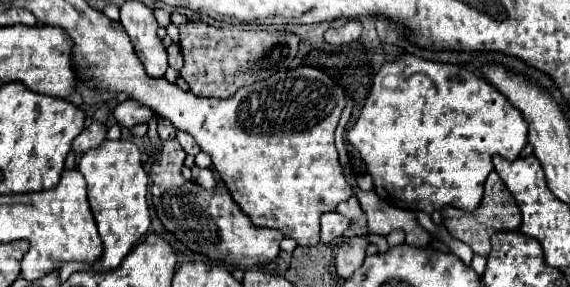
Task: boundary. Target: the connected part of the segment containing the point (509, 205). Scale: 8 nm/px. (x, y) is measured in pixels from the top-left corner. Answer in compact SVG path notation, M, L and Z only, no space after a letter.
M492 170L488 180L486 180L486 186L484 186L484 200L482 204L474 210L474 212L462 212L458 208L452 208L452 206L444 206L442 208L442 218L444 218L444 226L446 230L450 232L450 236L466 242L474 254L480 254L480 256L488 256L490 252L490 236L492 232L500 232L500 230L518 230L520 222L522 222L522 214L520 214L520 208L514 200L514 196L506 190L504 182L500 180L498 172Z

